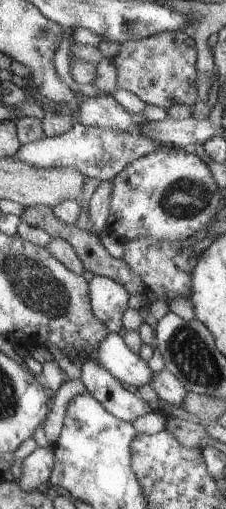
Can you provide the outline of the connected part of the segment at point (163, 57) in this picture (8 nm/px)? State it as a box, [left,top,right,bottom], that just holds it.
[112,31,198,109]

